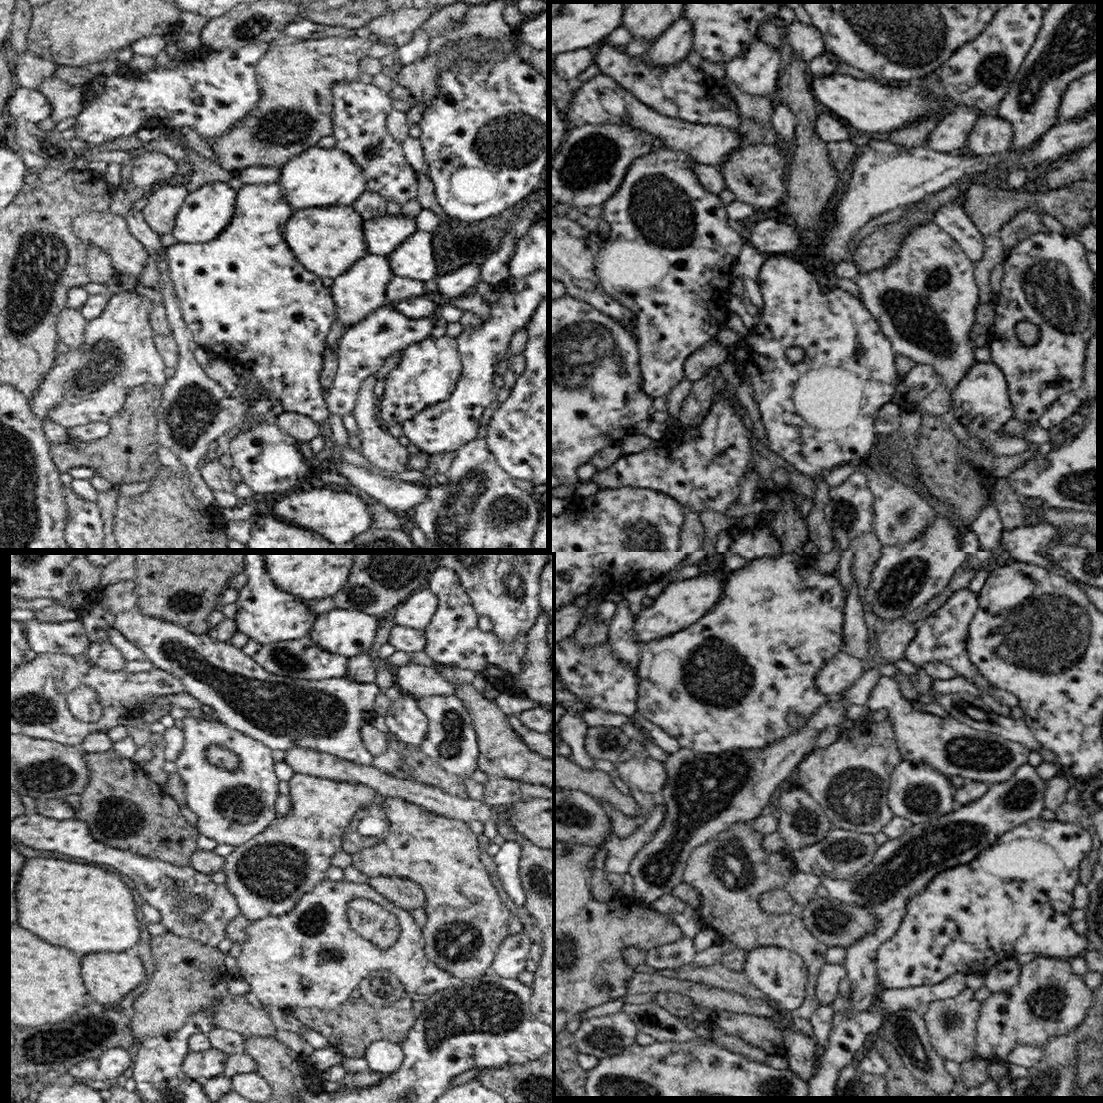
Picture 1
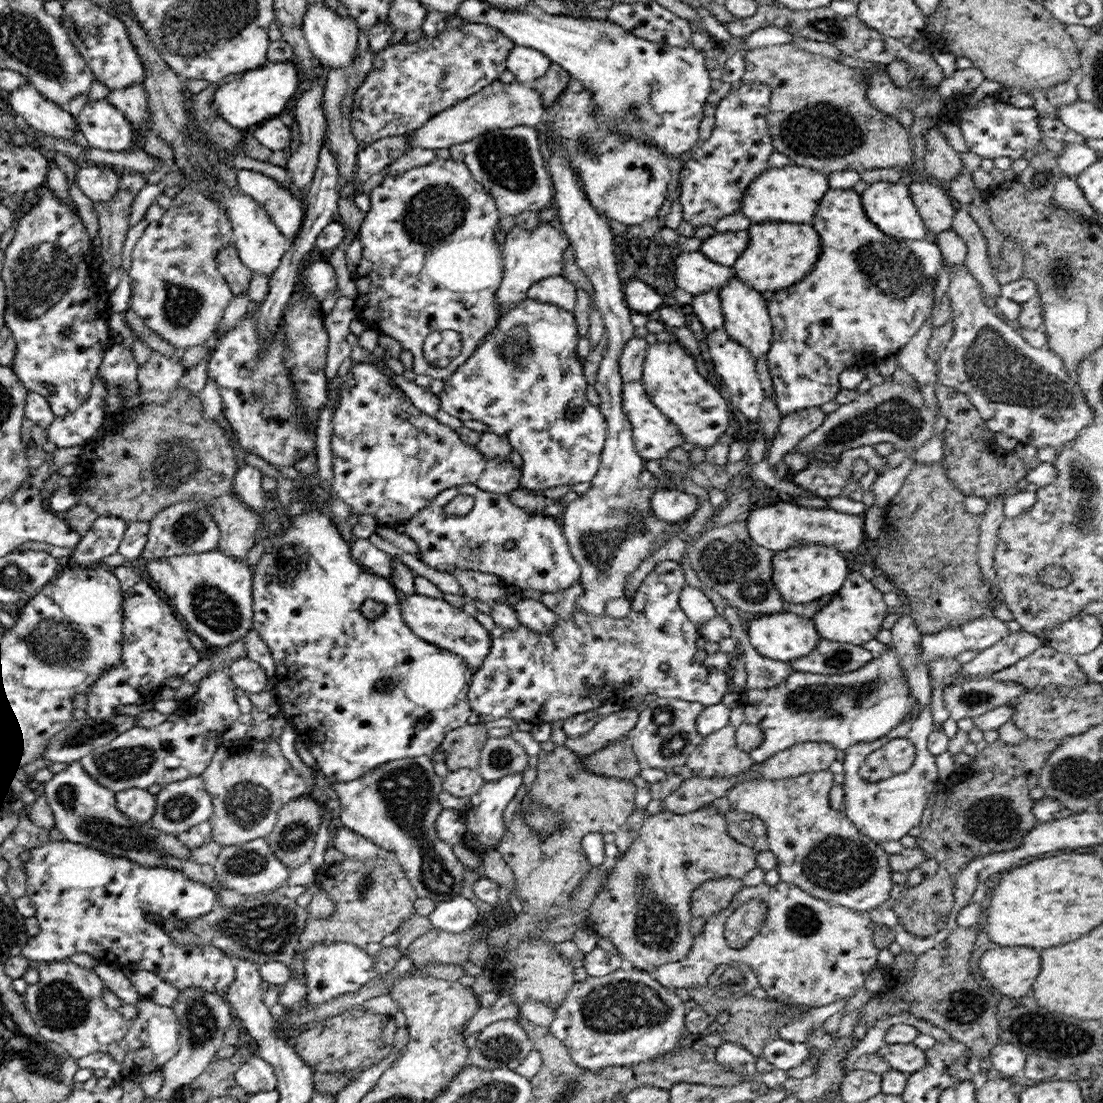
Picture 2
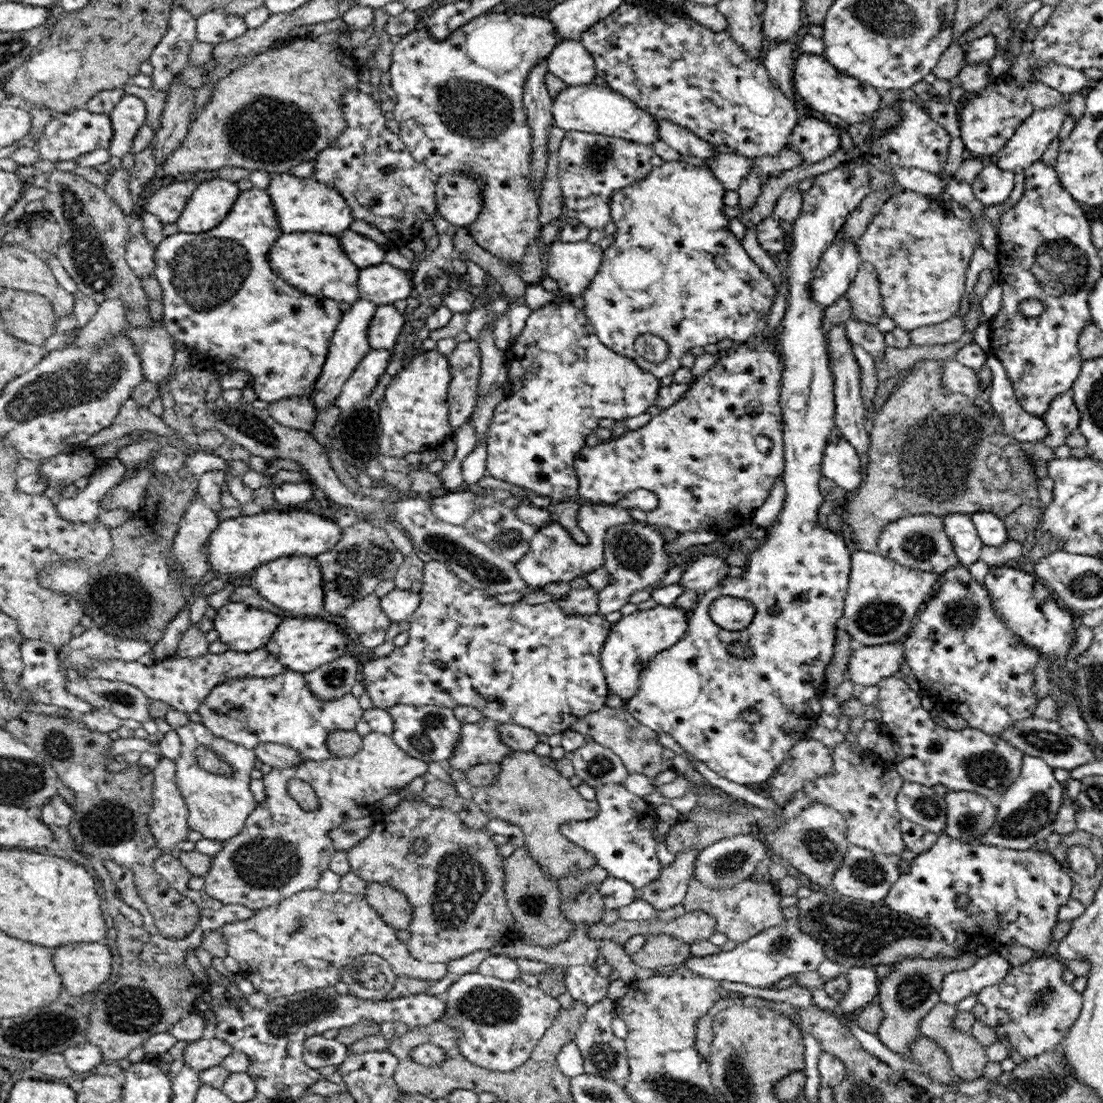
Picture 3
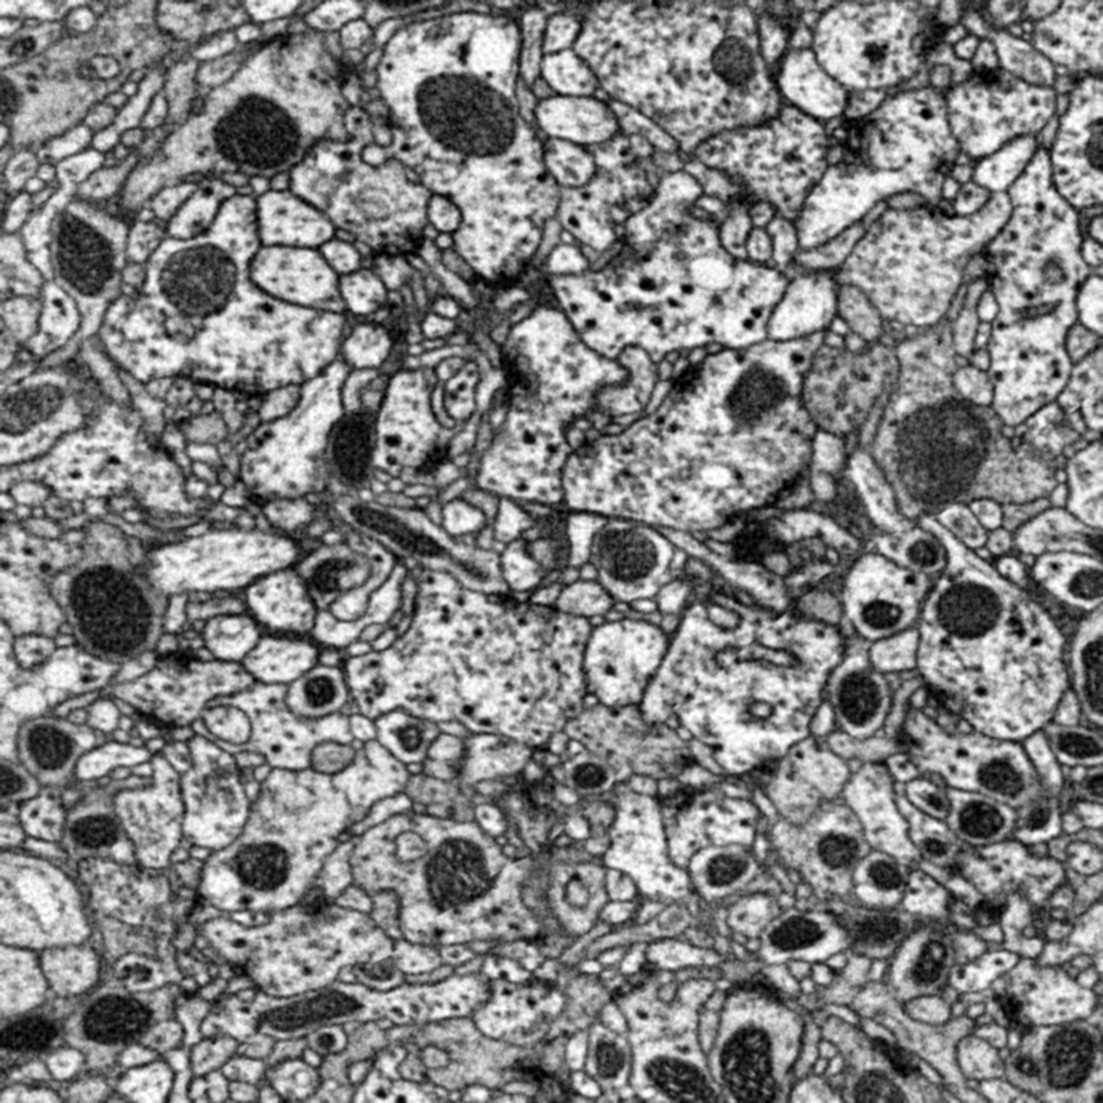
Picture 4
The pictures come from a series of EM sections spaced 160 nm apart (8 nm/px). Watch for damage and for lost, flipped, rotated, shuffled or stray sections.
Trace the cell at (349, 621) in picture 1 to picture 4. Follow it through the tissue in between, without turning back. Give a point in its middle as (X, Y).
(277, 659)

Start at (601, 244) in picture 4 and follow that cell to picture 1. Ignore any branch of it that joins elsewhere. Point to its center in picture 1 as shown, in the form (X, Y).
(593, 162)

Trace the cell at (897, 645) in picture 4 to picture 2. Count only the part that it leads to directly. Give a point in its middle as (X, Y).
(246, 676)

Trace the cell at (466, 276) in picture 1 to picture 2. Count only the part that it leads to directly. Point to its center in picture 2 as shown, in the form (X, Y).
(640, 298)

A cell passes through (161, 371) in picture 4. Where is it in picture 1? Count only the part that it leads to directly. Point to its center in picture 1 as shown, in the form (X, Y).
(253, 305)

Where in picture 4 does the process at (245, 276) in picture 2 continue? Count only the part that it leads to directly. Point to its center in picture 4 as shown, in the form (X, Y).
(862, 315)

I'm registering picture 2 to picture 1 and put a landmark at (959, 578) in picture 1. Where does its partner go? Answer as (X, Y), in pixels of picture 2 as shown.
(147, 586)

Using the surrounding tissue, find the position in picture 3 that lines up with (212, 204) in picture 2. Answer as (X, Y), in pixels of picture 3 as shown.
(890, 204)

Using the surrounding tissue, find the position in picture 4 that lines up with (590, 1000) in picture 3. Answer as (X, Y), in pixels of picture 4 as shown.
(596, 995)

